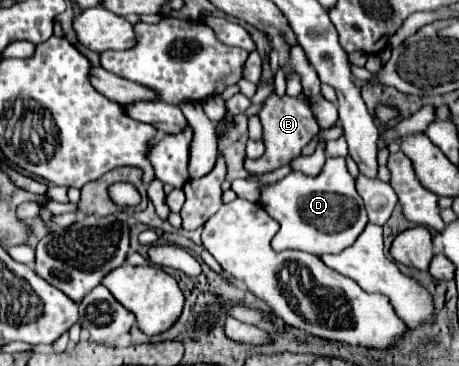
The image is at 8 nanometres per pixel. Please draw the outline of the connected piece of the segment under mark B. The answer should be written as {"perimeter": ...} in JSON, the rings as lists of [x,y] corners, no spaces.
{"perimeter":[[[272,90],[272,94],[262,102],[258,118],[260,118],[264,134],[266,134],[266,140],[264,140],[266,152],[258,160],[246,160],[244,162],[244,168],[250,174],[266,174],[266,172],[272,172],[272,170],[288,164],[292,158],[300,156],[302,148],[308,142],[312,142],[314,136],[320,132],[320,126],[318,126],[314,114],[312,114],[312,108],[310,108],[310,102],[308,102],[306,94],[298,94],[296,98],[292,98],[288,94],[278,96]]]}

